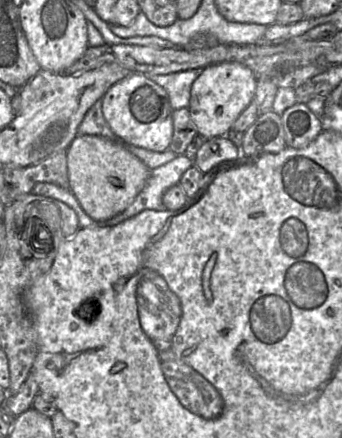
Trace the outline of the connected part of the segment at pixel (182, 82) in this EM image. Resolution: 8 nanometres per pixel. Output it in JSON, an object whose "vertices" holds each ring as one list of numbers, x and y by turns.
{"vertices":[[186,70,163,75,146,75,150,80,163,87,168,93,173,110,188,108,191,87,200,70]]}

